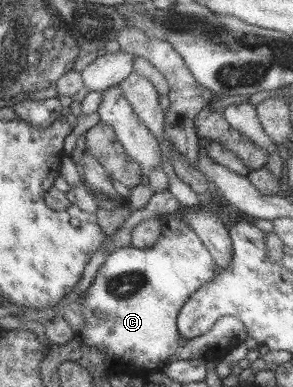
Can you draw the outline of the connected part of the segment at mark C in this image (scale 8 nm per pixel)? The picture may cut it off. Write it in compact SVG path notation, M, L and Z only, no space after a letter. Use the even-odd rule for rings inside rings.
M175 214L161 217L160 236L148 248L124 247L114 249L106 254L104 264L97 272L106 278L106 286L96 286L96 280L88 286L88 292L82 293L84 302L79 305L80 316L84 317L84 328L79 331L82 342L88 346L102 348L104 352L112 352L114 358L120 362L130 362L130 358L140 358L144 362L152 362L152 366L144 368L162 370L166 364L173 360L188 360L202 358L206 361L222 359L230 349L244 342L246 327L238 318L226 315L214 321L212 328L206 333L192 337L182 338L178 334L177 325L174 324L180 307L186 299L199 287L212 280L217 266L202 241L194 231ZM96 310L102 312L104 317L97 318Z

